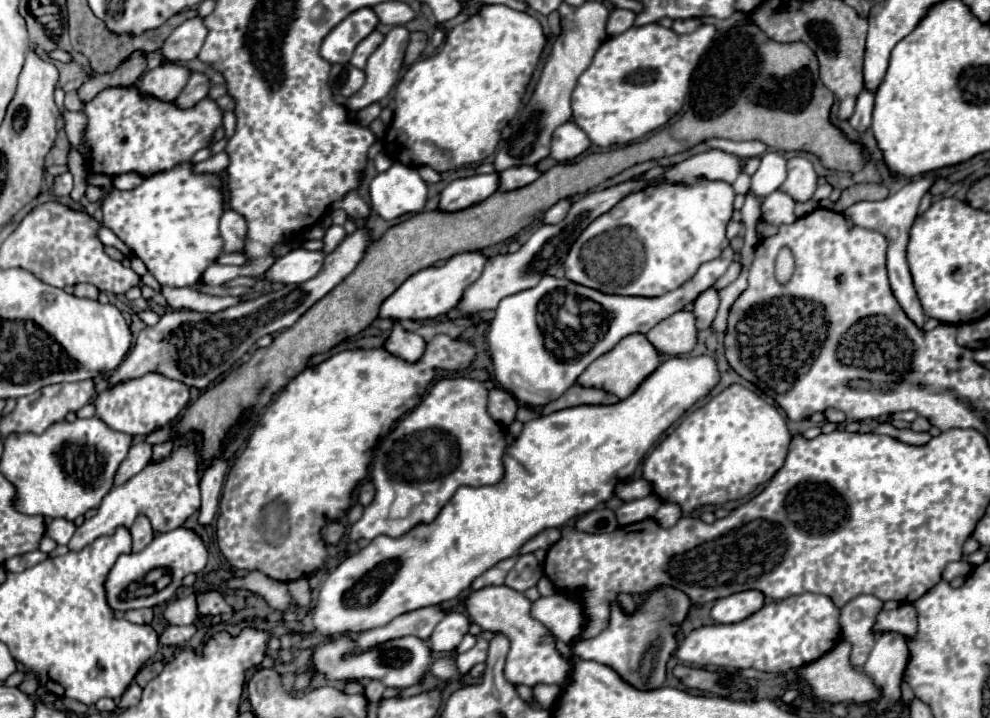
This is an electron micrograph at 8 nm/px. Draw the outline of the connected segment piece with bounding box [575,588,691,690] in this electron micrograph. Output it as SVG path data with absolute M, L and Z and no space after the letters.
M657 588L655 592L651 592L643 608L639 608L633 616L623 614L619 604L613 604L609 626L591 640L575 642L575 656L613 668L627 684L637 690L657 690L665 682L667 660L677 648L675 632L687 616L689 606L691 600L675 588Z

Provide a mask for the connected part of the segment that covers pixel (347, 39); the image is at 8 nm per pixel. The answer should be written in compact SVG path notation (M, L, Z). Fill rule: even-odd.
M371 8L355 10L325 36L319 54L331 64L347 64L355 46L375 30L377 22L379 20Z

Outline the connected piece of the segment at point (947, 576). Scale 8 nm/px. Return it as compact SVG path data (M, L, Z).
M963 560L951 562L951 564L947 564L945 570L943 570L943 580L951 582L955 576L967 576L967 574L971 572L971 568L973 568L973 566L971 566L969 562L963 562Z

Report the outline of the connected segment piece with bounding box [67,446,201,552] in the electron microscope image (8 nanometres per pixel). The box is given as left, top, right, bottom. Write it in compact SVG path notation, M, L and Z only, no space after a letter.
M193 446L173 450L171 456L165 458L163 462L151 460L145 470L141 470L137 476L127 480L123 486L115 486L109 492L109 496L105 496L97 514L85 520L75 530L67 548L73 552L79 552L85 546L89 546L95 538L115 532L117 526L129 528L139 514L145 514L151 520L151 526L155 532L169 532L173 528L179 528L199 508L199 478L201 478L199 458Z

